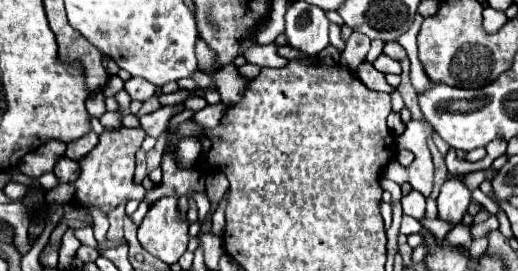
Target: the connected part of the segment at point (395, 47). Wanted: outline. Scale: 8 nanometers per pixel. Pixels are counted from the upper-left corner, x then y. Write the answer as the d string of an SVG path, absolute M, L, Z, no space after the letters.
M385 43L385 49L383 49L383 53L385 55L389 55L391 59L395 59L395 61L403 61L405 57L407 57L407 53L405 53L405 49L399 45L399 43Z

